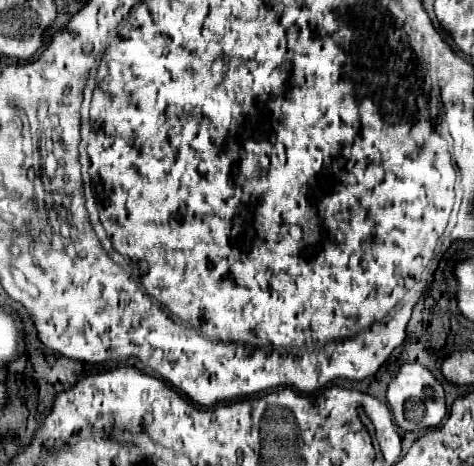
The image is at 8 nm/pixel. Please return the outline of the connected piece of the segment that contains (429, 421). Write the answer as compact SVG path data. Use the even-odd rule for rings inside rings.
M407 363L403 365L397 375L393 377L393 381L387 387L387 405L393 411L393 417L397 421L397 425L405 431L421 431L421 429L435 429L445 413L445 393L443 393L443 385L433 377L433 373L429 369L425 369L419 363Z

